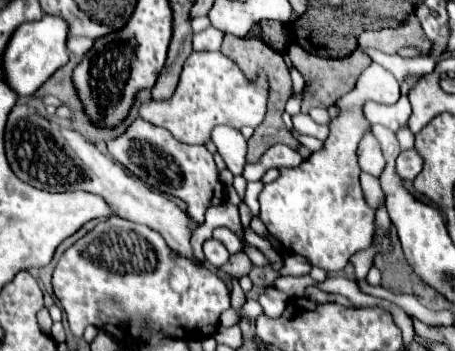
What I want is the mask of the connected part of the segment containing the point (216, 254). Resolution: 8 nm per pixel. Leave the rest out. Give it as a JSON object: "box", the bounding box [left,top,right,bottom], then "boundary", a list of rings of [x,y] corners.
{"box":[204,239,228,267],"boundary":[[[208,239],[206,243],[204,243],[204,255],[206,255],[206,261],[208,263],[212,263],[214,267],[222,267],[226,261],[228,261],[228,249],[220,243],[220,241],[216,241],[216,239]]]}

